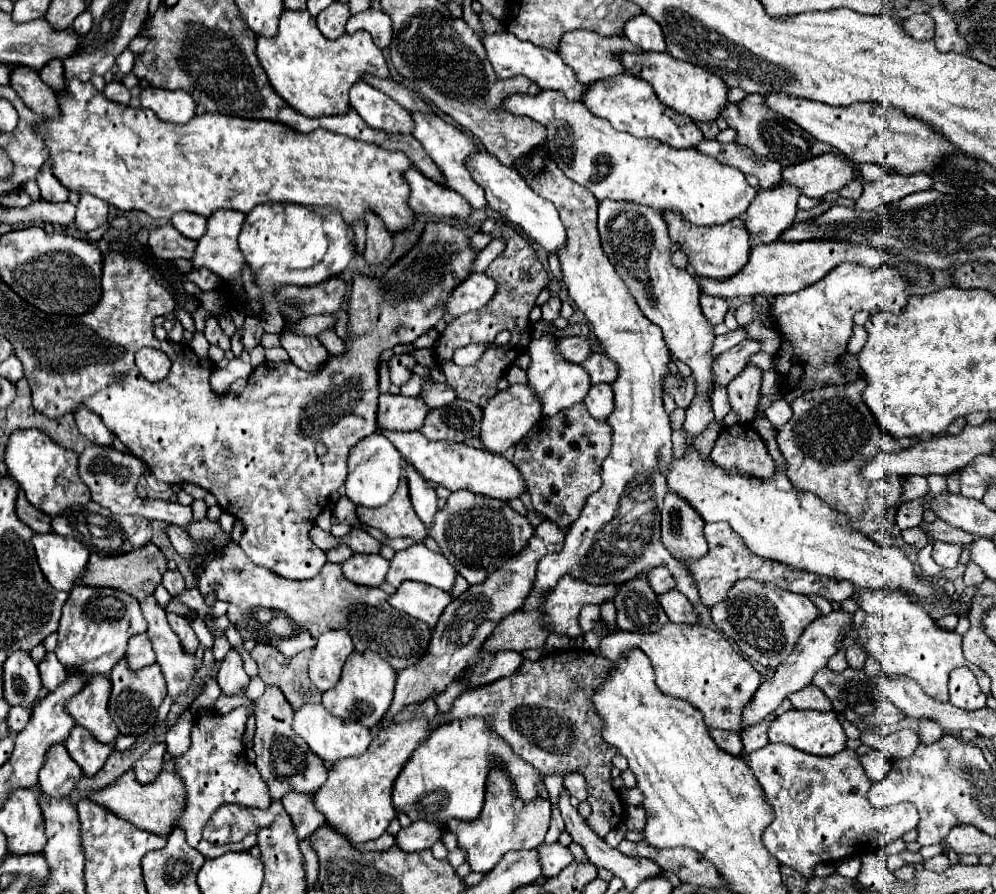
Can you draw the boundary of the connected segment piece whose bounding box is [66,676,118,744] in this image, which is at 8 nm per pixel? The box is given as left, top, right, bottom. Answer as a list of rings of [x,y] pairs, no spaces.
[[[92,676],[86,680],[84,688],[66,702],[66,712],[76,724],[106,744],[118,736],[118,728],[108,716],[110,690],[112,686],[106,676]]]

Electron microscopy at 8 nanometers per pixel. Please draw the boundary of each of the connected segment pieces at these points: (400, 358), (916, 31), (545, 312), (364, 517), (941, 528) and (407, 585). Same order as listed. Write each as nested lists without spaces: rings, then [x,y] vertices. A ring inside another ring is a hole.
[[[394,354],[388,360],[388,368],[390,368],[390,382],[396,386],[402,386],[410,374],[412,374],[412,366],[414,366],[414,358],[408,354]]]
[[[914,14],[912,18],[904,20],[904,30],[914,40],[932,40],[934,38],[934,20],[928,14]]]
[[[552,296],[544,306],[542,306],[542,320],[544,322],[554,322],[560,316],[560,298]]]
[[[406,478],[400,480],[398,490],[390,498],[388,504],[378,508],[356,508],[356,514],[362,524],[370,528],[378,528],[388,538],[414,538],[416,542],[424,542],[428,536],[426,526],[418,520],[410,498],[408,498],[408,484]]]
[[[936,520],[932,526],[928,526],[928,530],[930,530],[930,536],[934,536],[934,540],[954,542],[954,544],[960,544],[960,546],[968,546],[978,538],[972,532],[962,532],[962,528],[954,528],[954,526],[950,526],[942,520]]]
[[[406,580],[404,584],[400,584],[396,594],[390,596],[390,604],[396,610],[402,610],[418,620],[424,620],[426,624],[430,624],[430,628],[436,626],[442,610],[450,602],[452,598],[448,592],[422,582],[412,582],[412,580]]]

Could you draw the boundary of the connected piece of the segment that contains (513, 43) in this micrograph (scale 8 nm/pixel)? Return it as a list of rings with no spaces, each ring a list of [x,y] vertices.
[[[500,32],[500,34],[486,34],[484,38],[484,48],[486,54],[500,78],[512,78],[512,76],[526,76],[532,82],[536,82],[542,90],[560,90],[568,100],[582,100],[586,86],[576,78],[574,70],[558,56],[558,52],[552,52],[548,48],[536,46],[528,40],[518,40],[510,32]]]

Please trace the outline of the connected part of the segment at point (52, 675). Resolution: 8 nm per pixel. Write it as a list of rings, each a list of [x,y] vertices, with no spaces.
[[[48,652],[42,658],[42,662],[38,664],[38,670],[40,670],[42,684],[50,690],[56,690],[66,680],[66,668],[60,664],[60,660],[56,658],[54,652]]]

